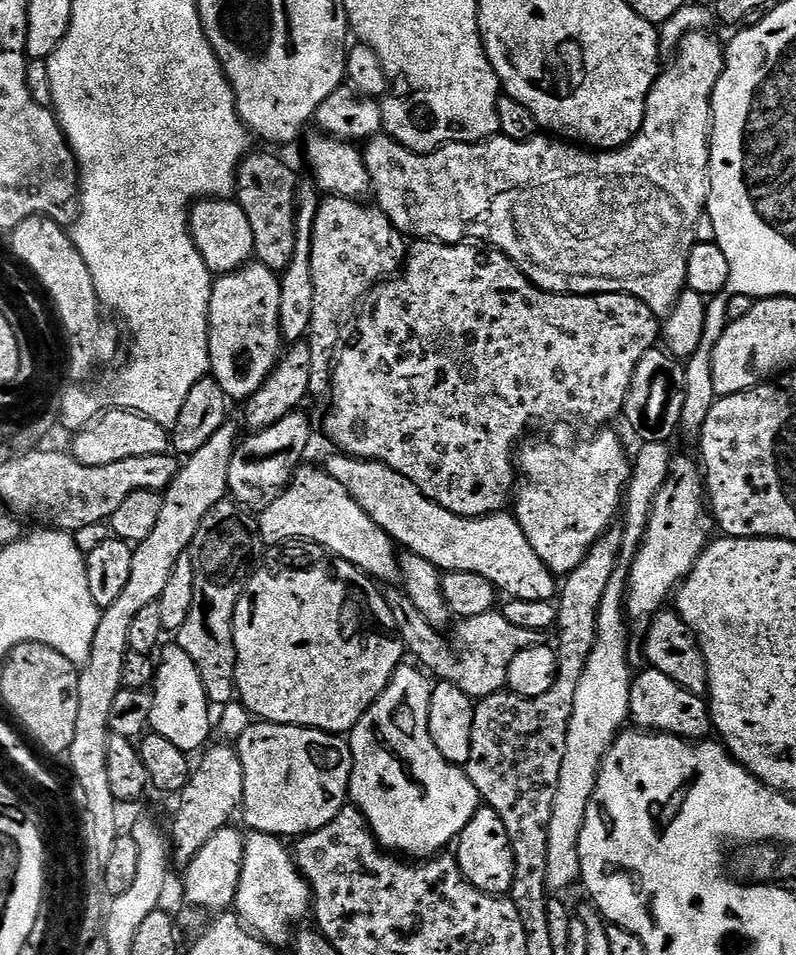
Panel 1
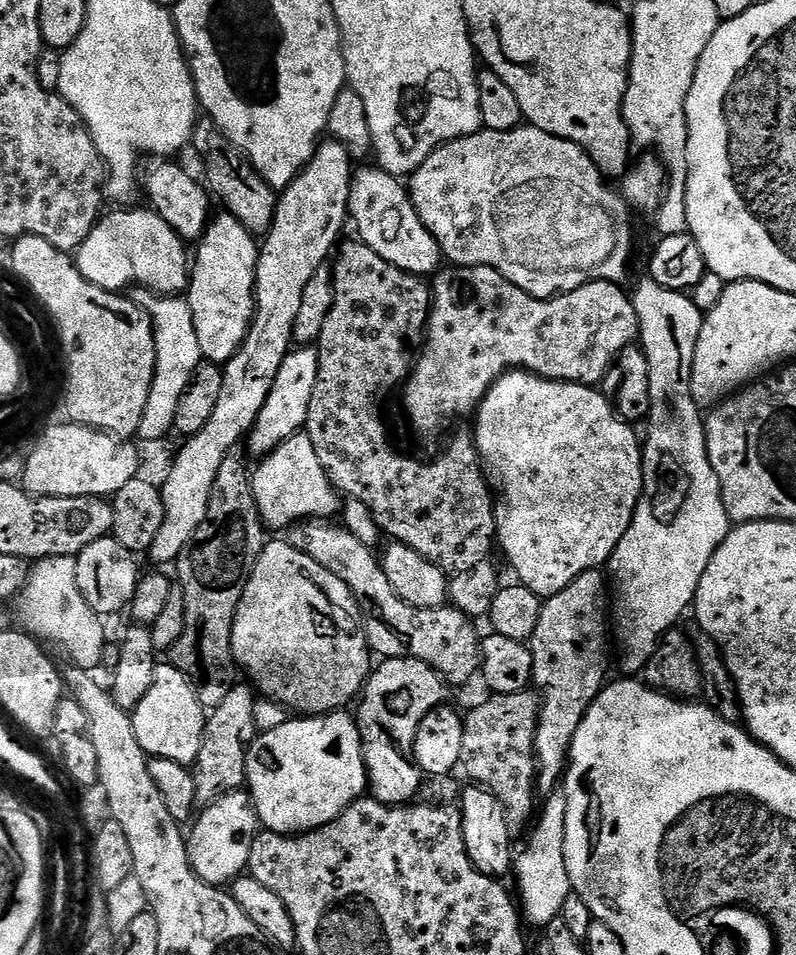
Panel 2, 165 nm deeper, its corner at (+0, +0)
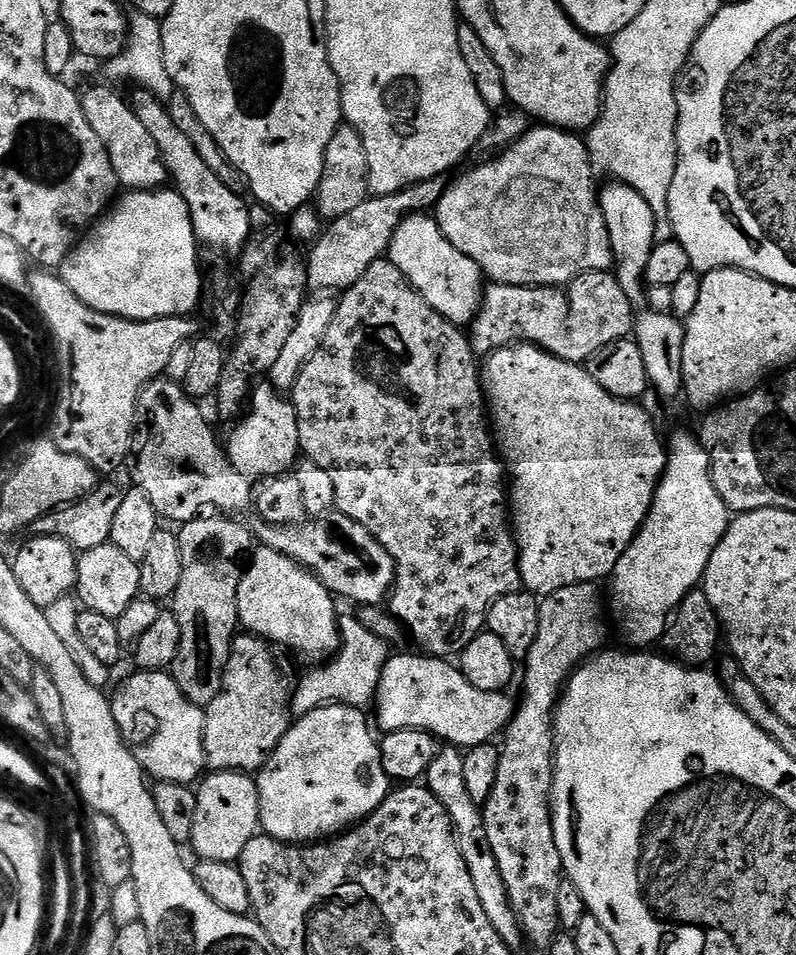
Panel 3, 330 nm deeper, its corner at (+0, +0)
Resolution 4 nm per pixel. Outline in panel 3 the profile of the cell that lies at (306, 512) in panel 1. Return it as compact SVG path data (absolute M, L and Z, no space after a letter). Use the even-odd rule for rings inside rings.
M264 382L260 385L257 383L251 393L250 403L243 413L244 421L233 430L228 444L226 440L226 455L228 461L232 463L232 469L238 474L247 476L249 481L285 475L301 455L296 411L291 399L284 397L283 400L280 396L283 395L278 394L271 383Z

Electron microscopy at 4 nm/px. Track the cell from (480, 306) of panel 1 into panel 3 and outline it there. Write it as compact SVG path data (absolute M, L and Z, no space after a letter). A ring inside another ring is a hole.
M611 271L587 272L567 285L566 291L560 286L514 286L513 284L489 283L480 297L480 308L470 325L472 350L477 357L487 358L507 344L526 343L541 348L559 360L583 365L602 346L623 340L634 328L634 301L626 298L626 290Z

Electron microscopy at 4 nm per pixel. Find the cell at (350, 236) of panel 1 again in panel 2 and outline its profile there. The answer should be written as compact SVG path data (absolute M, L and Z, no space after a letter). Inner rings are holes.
M359 238L351 239L339 245L334 256L336 264L331 265L334 306L330 306L330 314L326 314L326 322L322 322L318 378L314 382L303 431L308 433L310 442L314 442L318 462L322 462L322 470L326 470L337 493L366 505L385 537L410 546L422 554L422 558L438 566L442 574L446 574L448 598L457 610L473 618L487 617L502 581L492 561L496 506L480 464L475 435L471 431L458 433L445 446L444 456L427 464L424 460L403 456L392 445L384 416L376 405L379 396L386 395L391 388L399 389L407 381L418 359L428 331L428 313L432 311L431 287L421 277L386 262L382 254L374 254Z

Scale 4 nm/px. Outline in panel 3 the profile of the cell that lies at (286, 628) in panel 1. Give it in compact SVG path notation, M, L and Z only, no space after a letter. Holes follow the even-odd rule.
M263 546L255 549L238 586L238 614L243 631L304 656L327 657L337 651L340 626L335 603L332 593L313 572L286 558L286 554Z

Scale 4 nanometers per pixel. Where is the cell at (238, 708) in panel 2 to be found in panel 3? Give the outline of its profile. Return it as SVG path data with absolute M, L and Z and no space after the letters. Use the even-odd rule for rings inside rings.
M251 634L237 635L232 641L230 658L226 662L222 690L214 702L206 705L204 714L204 763L213 772L259 773L265 762L272 757L272 752L282 742L282 738L292 727L292 695L294 680L291 680L276 665L277 649L263 640L261 636Z

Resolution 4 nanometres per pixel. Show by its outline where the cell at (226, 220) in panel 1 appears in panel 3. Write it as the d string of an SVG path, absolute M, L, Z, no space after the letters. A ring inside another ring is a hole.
M96 84L82 92L80 105L86 114L86 122L90 122L94 134L98 134L110 158L110 166L114 166L117 181L125 189L160 190L169 183L170 177L160 157L160 151L154 146L150 134L146 134L146 126L138 122L138 114L134 114L131 103L125 97L123 100L114 89Z

